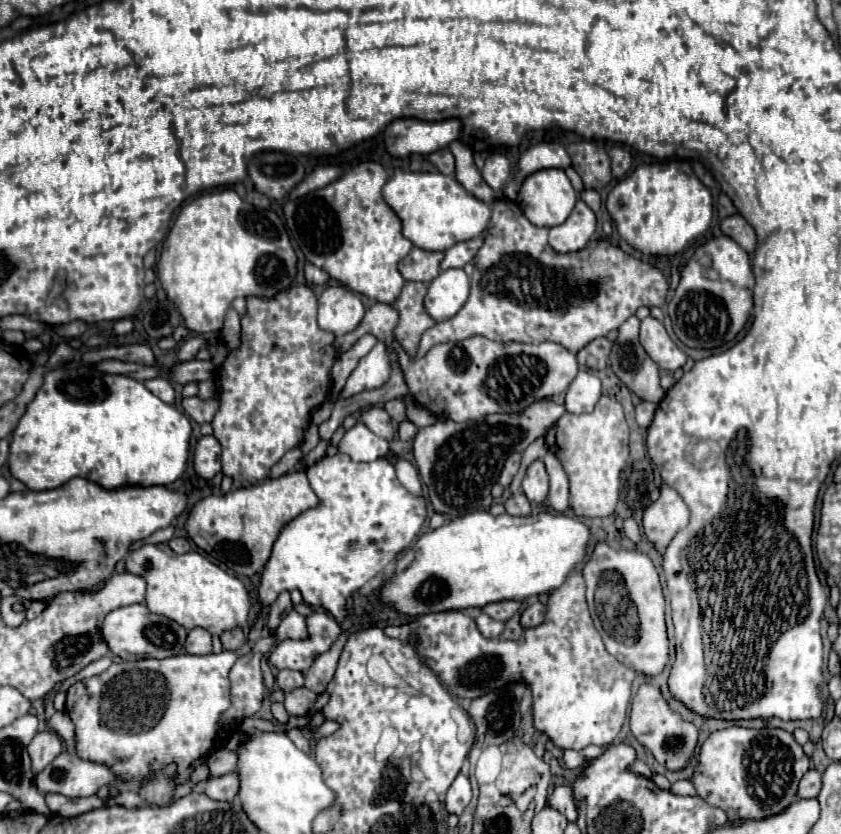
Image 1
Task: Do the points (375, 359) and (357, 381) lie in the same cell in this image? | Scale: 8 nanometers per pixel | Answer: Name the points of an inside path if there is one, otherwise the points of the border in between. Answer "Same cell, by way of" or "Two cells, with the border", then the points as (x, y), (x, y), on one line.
Same cell, by way of (360, 371)

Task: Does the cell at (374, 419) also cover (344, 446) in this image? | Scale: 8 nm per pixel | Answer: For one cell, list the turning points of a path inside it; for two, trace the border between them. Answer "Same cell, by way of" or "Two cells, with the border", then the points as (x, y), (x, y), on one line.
Two cells, with the border (359, 421), (372, 430), (374, 434), (389, 441)

